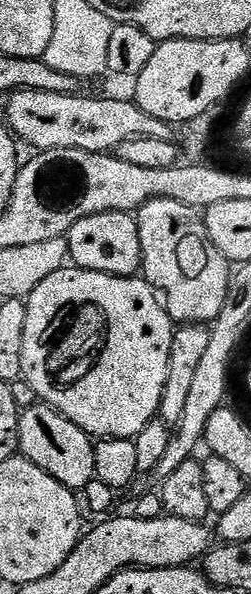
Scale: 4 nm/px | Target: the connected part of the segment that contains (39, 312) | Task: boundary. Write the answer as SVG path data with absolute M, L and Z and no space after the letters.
M76 267L61 268L53 275L35 287L25 301L27 307L27 328L23 331L23 371L21 376L31 387L35 387L38 398L52 409L58 409L63 416L71 419L71 423L78 425L83 432L88 433L94 439L107 437L134 438L151 423L161 411L161 400L163 399L163 387L167 383L167 371L171 359L171 343L175 332L175 322L169 318L169 312L157 292L148 281L140 276L116 277L106 273L96 273Z

